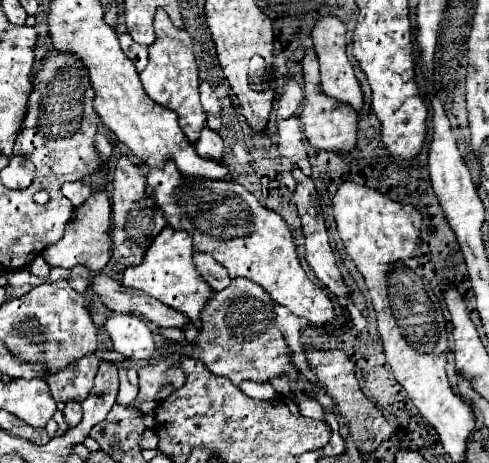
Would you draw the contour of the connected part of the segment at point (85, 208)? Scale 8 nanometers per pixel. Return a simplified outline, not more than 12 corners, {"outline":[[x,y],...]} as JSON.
{"outline":[[98,190],[80,204],[64,236],[42,250],[48,266],[110,260],[110,200]]}

